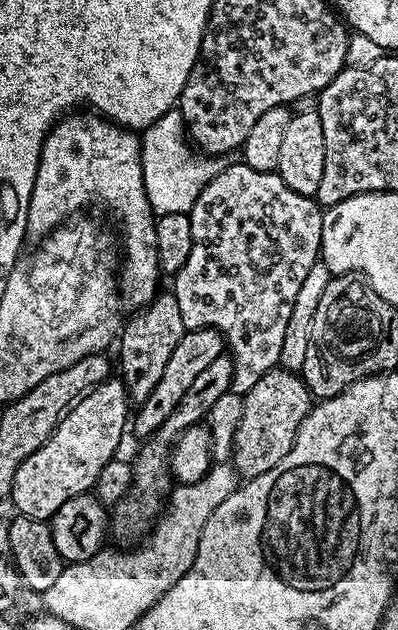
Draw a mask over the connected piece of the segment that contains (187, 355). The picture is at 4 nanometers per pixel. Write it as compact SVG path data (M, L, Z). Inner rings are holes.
M194 327L185 330L182 341L178 341L174 353L170 353L170 361L166 361L166 370L158 380L158 385L151 391L150 397L146 397L146 401L142 401L135 408L130 419L131 434L133 431L138 437L137 440L140 441L147 439L149 435L154 435L162 425L162 421L166 421L166 417L170 417L170 413L174 413L175 407L178 406L178 401L182 401L182 393L186 393L186 389L190 389L190 384L219 355L225 354L225 351L224 337L220 332L215 331L213 327Z

